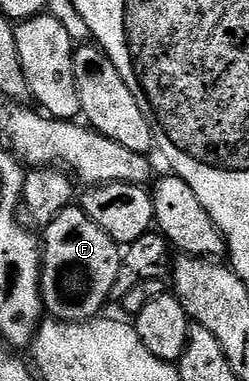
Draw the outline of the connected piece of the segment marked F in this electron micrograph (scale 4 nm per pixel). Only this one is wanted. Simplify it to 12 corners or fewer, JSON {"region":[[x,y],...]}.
{"region":[[81,207],[41,233],[44,310],[94,321],[120,246]]}

